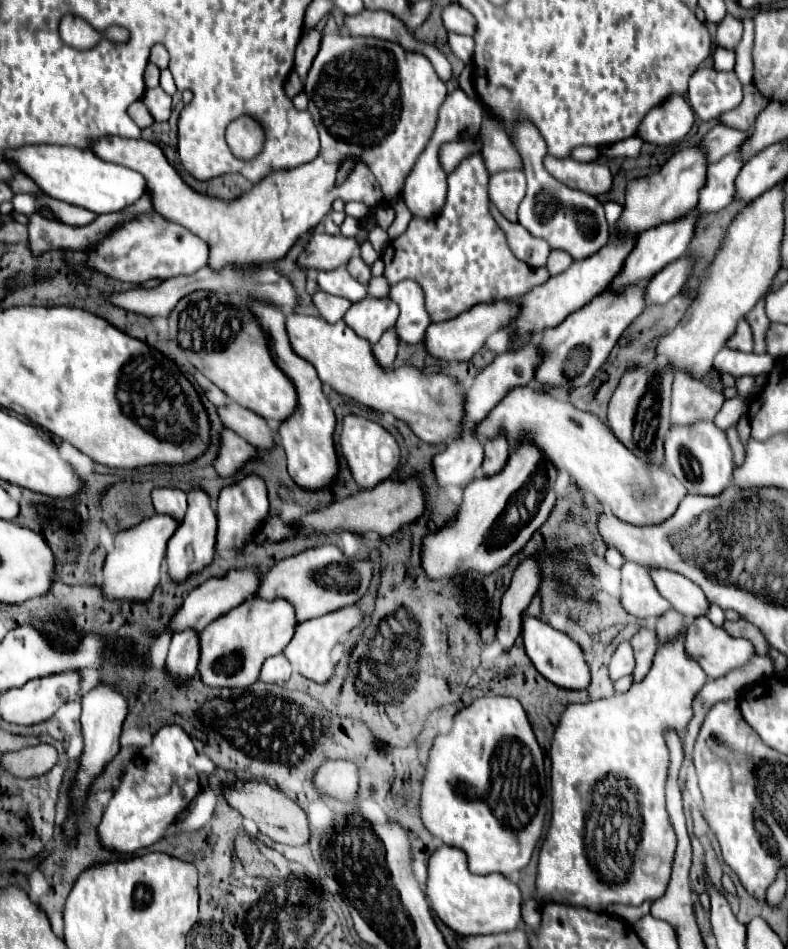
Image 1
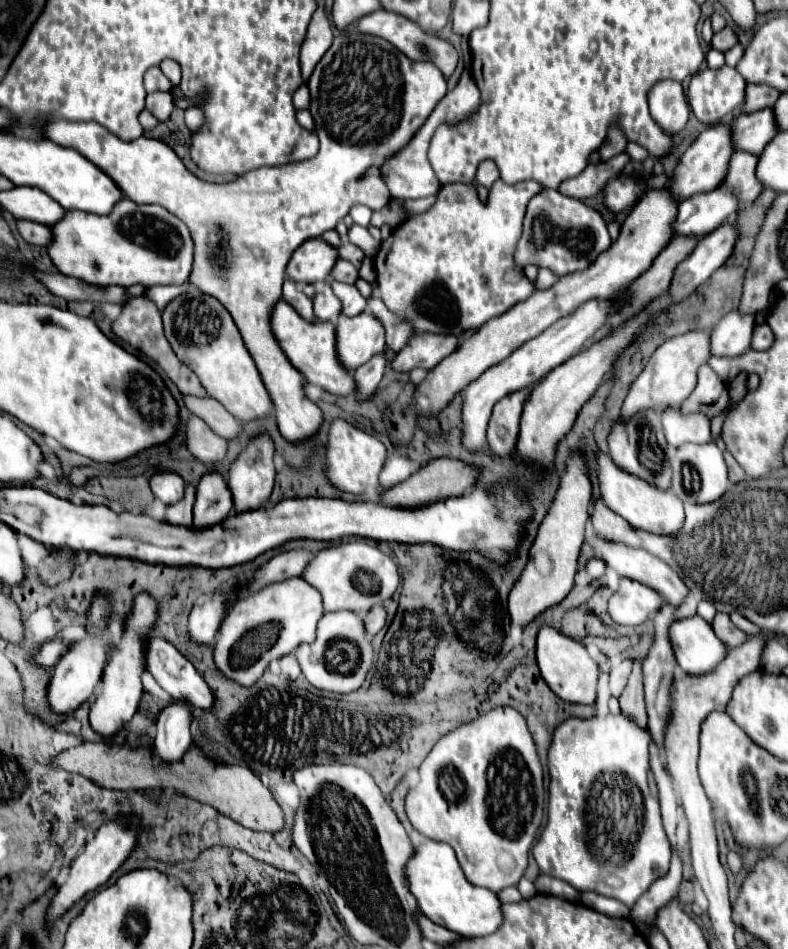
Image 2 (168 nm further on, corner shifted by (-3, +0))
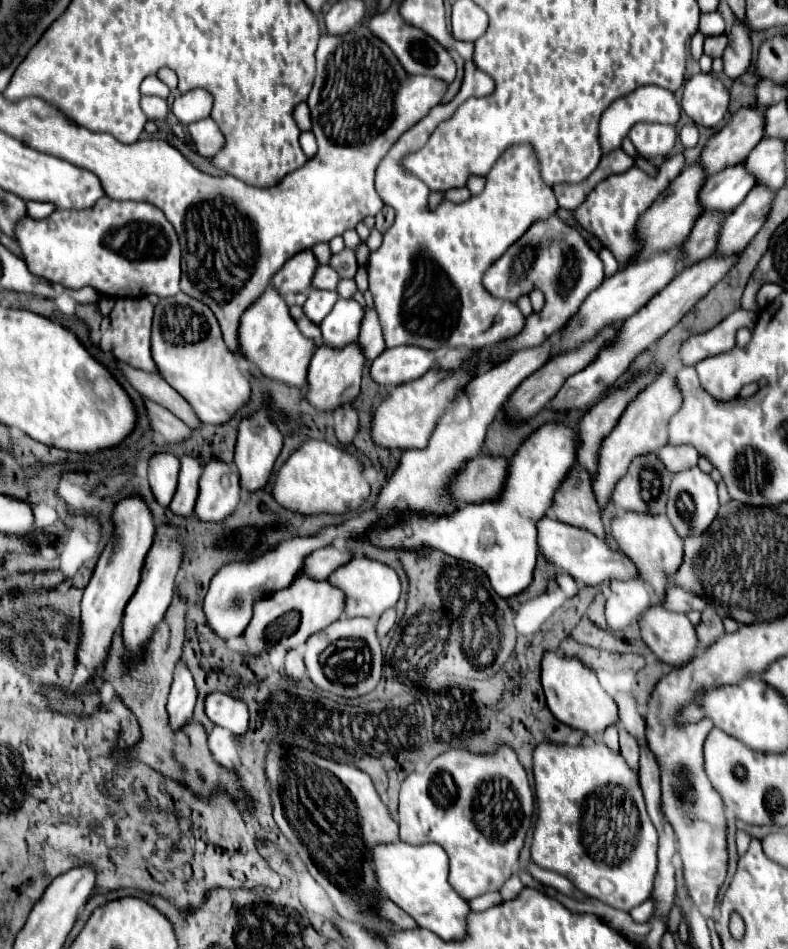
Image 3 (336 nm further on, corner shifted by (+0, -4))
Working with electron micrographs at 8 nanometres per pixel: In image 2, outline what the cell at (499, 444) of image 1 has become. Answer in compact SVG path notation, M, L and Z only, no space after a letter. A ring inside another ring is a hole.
M521 389L503 397L495 407L487 427L487 447L497 457L505 457L515 449L519 435L519 417L529 389Z

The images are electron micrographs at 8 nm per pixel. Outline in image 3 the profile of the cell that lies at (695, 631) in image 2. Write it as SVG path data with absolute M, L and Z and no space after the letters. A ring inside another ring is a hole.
M656 603L640 617L640 635L650 651L664 663L680 667L696 655L696 629L682 613L670 613Z

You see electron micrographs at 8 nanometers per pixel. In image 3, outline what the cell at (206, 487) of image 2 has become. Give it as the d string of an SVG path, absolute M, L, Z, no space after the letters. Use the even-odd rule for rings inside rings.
M210 461L200 477L200 495L194 513L202 521L224 521L240 501L240 477L232 465Z

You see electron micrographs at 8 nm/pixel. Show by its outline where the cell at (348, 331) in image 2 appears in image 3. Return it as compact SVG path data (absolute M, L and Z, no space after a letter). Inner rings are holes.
M350 343L344 349L332 349L328 345L320 345L314 351L314 357L310 359L308 369L308 391L304 399L316 409L316 411L334 411L346 403L354 403L360 395L360 377L364 367L364 355L358 349L358 343Z

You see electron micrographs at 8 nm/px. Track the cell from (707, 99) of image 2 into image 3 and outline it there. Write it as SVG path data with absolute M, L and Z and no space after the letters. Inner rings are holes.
M698 73L690 77L684 85L680 101L686 115L696 125L702 127L716 127L724 119L728 103L730 103L728 89L710 73Z

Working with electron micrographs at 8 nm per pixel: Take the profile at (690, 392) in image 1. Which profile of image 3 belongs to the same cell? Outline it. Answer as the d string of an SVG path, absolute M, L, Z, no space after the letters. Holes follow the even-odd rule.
M666 445L660 449L658 457L670 473L680 473L682 469L696 467L696 463L698 463L698 451L690 445L682 445L682 447Z

